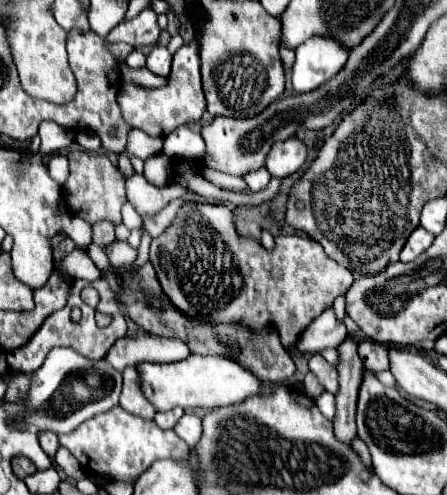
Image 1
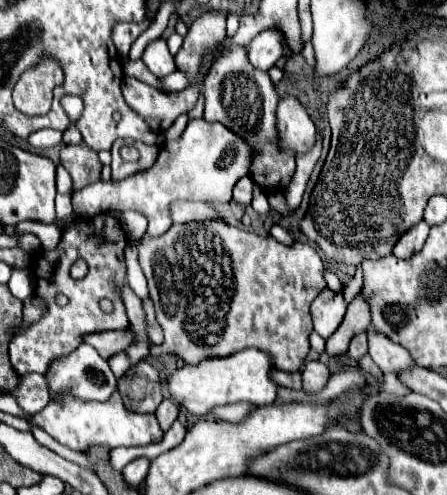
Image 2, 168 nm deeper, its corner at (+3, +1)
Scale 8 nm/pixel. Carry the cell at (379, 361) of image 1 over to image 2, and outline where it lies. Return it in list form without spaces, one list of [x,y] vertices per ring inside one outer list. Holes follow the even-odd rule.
[[[360,333],[356,335],[352,341],[350,341],[350,347],[348,347],[348,355],[358,361],[362,355],[366,355],[368,351],[368,345],[366,345],[366,333]]]

